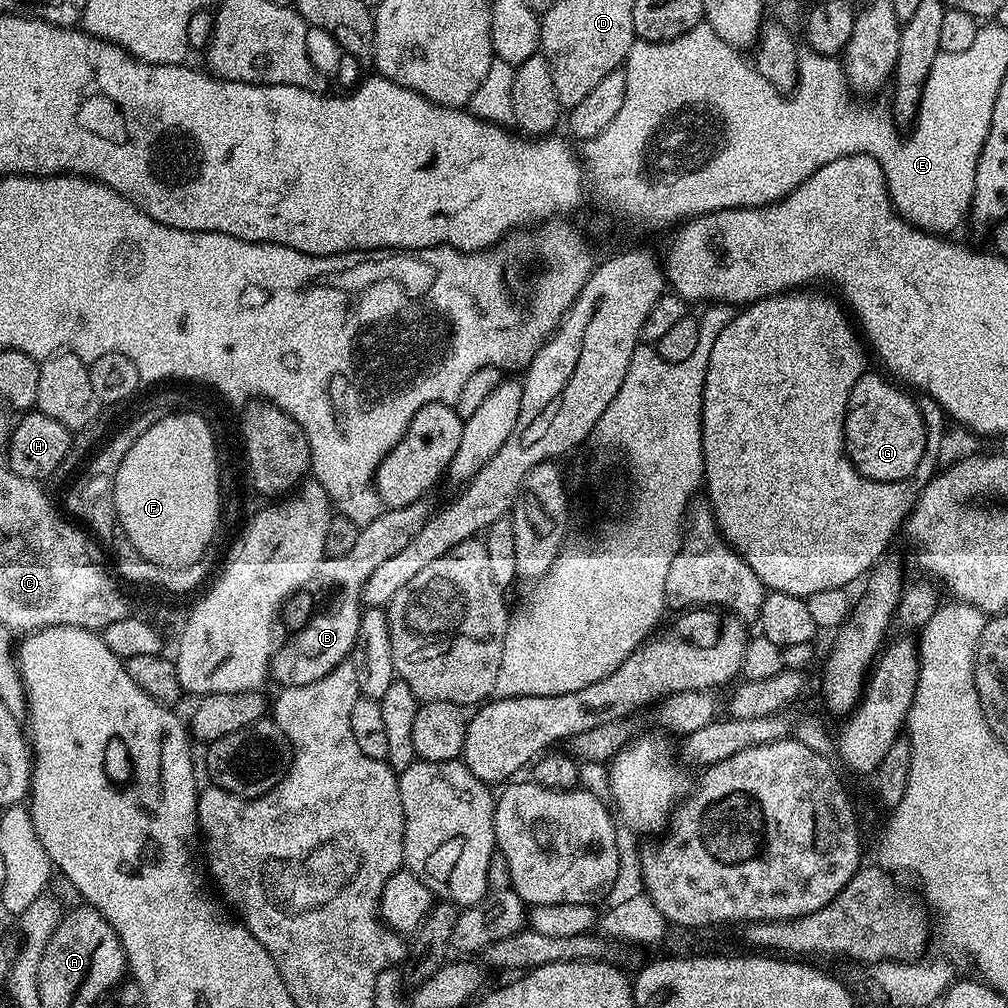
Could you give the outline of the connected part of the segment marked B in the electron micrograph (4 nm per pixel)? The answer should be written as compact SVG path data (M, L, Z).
M421 498L401 508L389 508L381 511L380 516L374 518L374 522L361 527L358 542L354 546L354 550L350 550L350 554L330 556L323 561L324 601L321 602L320 609L285 644L283 641L273 653L270 676L273 681L277 680L277 685L289 688L290 686L306 686L310 682L318 682L318 678L326 678L326 674L330 674L330 670L345 663L353 655L358 638L358 626L362 615L362 597L366 582L374 574L374 570L378 570L378 566L382 566L382 562L387 562L393 554L398 554L398 550L402 550L406 546L406 542L410 542L410 538L414 538L414 534L418 534L418 530L422 530L422 526L428 521L430 515L426 501L427 499Z

